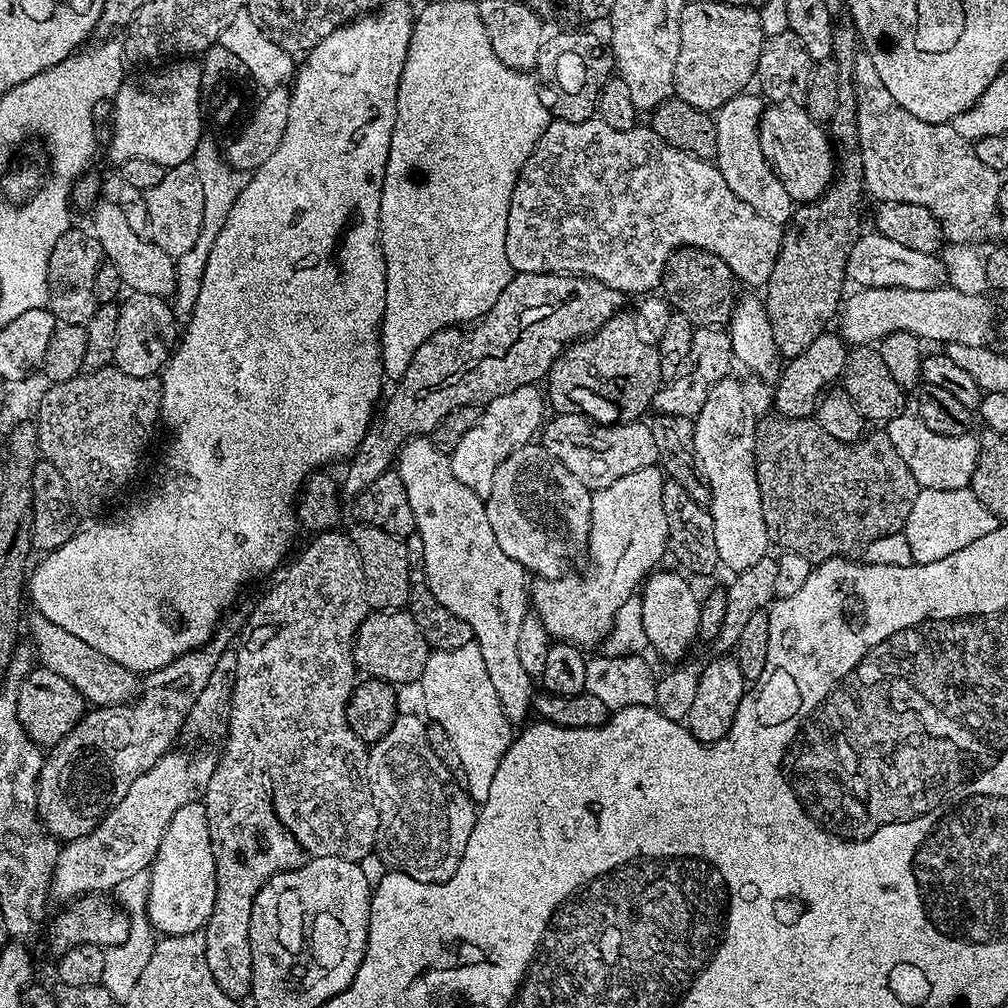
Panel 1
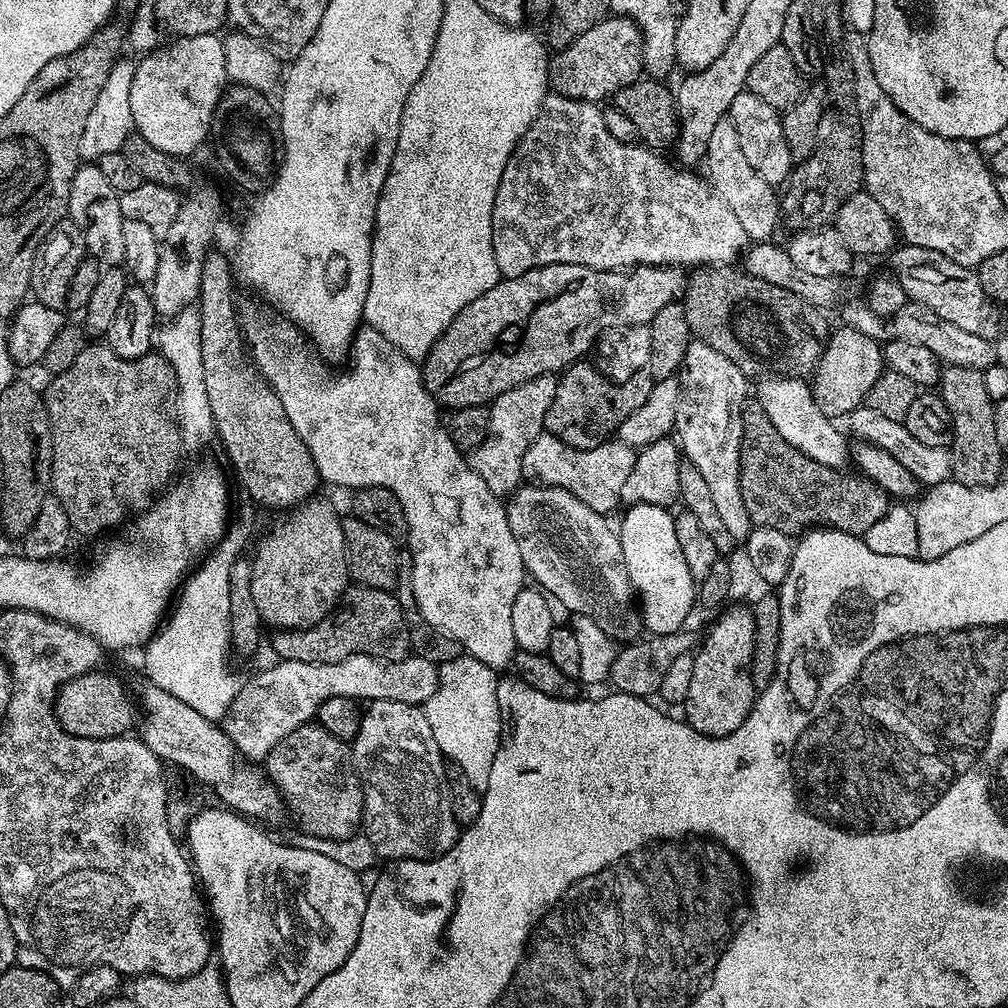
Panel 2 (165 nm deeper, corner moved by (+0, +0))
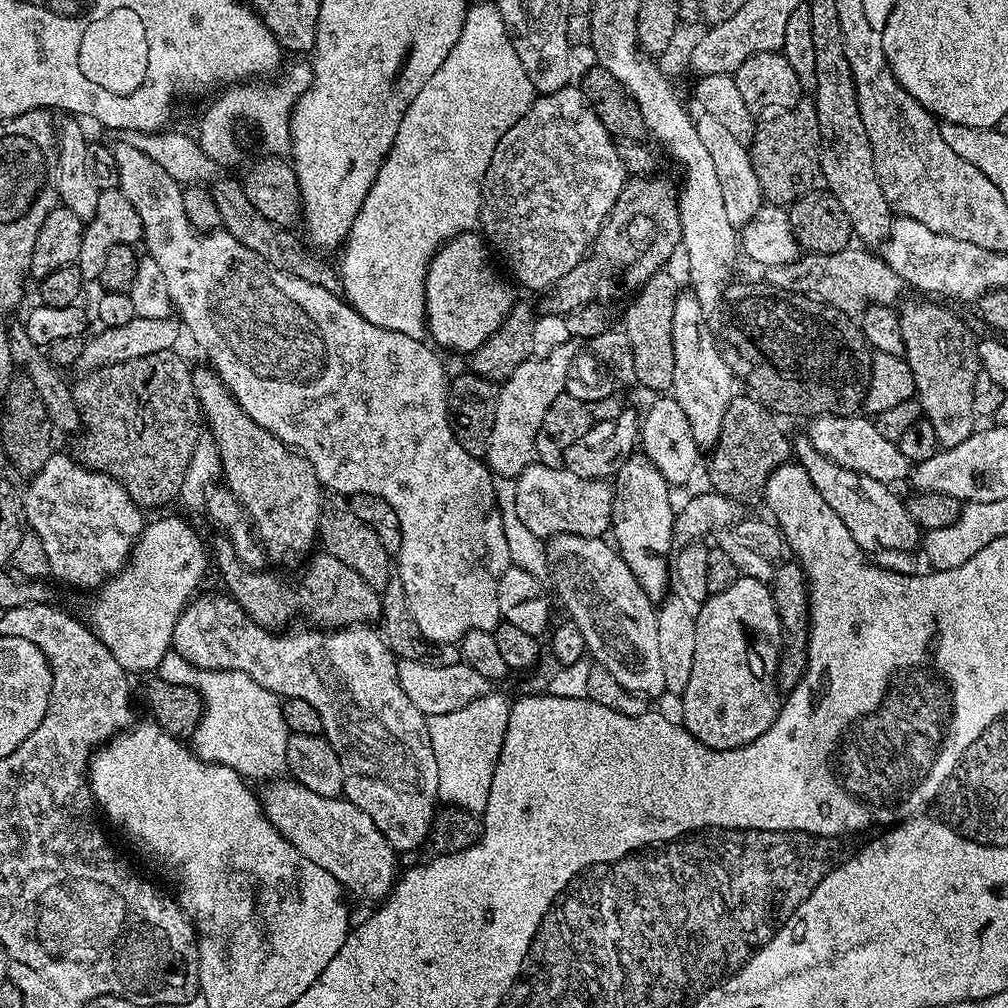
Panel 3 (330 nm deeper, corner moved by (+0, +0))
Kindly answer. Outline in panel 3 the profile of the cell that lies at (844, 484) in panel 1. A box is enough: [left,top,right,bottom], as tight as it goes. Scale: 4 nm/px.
[708,394,790,498]

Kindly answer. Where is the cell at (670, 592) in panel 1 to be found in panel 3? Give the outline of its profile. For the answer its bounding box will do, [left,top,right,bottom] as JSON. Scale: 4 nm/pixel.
[610,450,676,602]

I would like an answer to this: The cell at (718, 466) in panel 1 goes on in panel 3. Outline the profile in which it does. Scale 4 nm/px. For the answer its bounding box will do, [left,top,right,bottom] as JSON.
[670,291,736,450]

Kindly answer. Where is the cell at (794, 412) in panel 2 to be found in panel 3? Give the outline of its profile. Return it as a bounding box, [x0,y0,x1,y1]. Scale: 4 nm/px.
[794,438,922,554]

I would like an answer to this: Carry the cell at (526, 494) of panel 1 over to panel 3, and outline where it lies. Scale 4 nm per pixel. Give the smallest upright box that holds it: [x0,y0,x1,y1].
[546,532,664,698]

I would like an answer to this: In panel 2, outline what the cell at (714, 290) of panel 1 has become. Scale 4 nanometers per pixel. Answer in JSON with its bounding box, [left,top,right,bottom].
[682,266,830,378]

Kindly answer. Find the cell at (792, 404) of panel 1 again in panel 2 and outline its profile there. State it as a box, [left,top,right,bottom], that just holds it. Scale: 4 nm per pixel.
[810,326,886,418]

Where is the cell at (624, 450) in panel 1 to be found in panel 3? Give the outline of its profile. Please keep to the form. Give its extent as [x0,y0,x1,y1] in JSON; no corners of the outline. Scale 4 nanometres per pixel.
[515,462,614,538]

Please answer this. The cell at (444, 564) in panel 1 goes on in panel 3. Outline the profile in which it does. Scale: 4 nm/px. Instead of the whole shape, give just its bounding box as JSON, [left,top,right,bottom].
[112,142,511,644]

